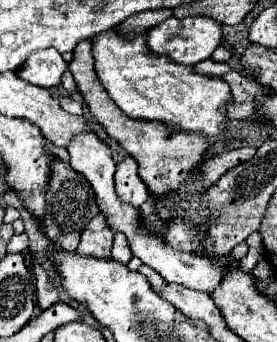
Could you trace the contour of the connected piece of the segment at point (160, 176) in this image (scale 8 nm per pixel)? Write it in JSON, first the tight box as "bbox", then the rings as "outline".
{"bbox":[68,40,208,196],"outline":[[[86,40],[84,44],[78,44],[74,48],[74,60],[70,62],[68,68],[78,84],[78,90],[82,92],[82,96],[88,104],[92,116],[96,118],[96,122],[100,122],[104,126],[104,130],[108,132],[108,136],[112,140],[116,140],[132,158],[138,160],[138,174],[140,174],[140,178],[144,178],[148,182],[148,190],[152,194],[164,196],[170,190],[184,188],[184,180],[188,180],[188,176],[192,174],[192,168],[196,168],[196,164],[202,162],[202,154],[204,154],[208,142],[204,140],[204,136],[180,132],[180,130],[168,128],[166,124],[144,124],[144,122],[128,118],[114,104],[114,100],[108,96],[102,82],[98,80],[98,76],[94,72],[94,58],[92,58],[90,46],[92,46],[90,40]]]}

